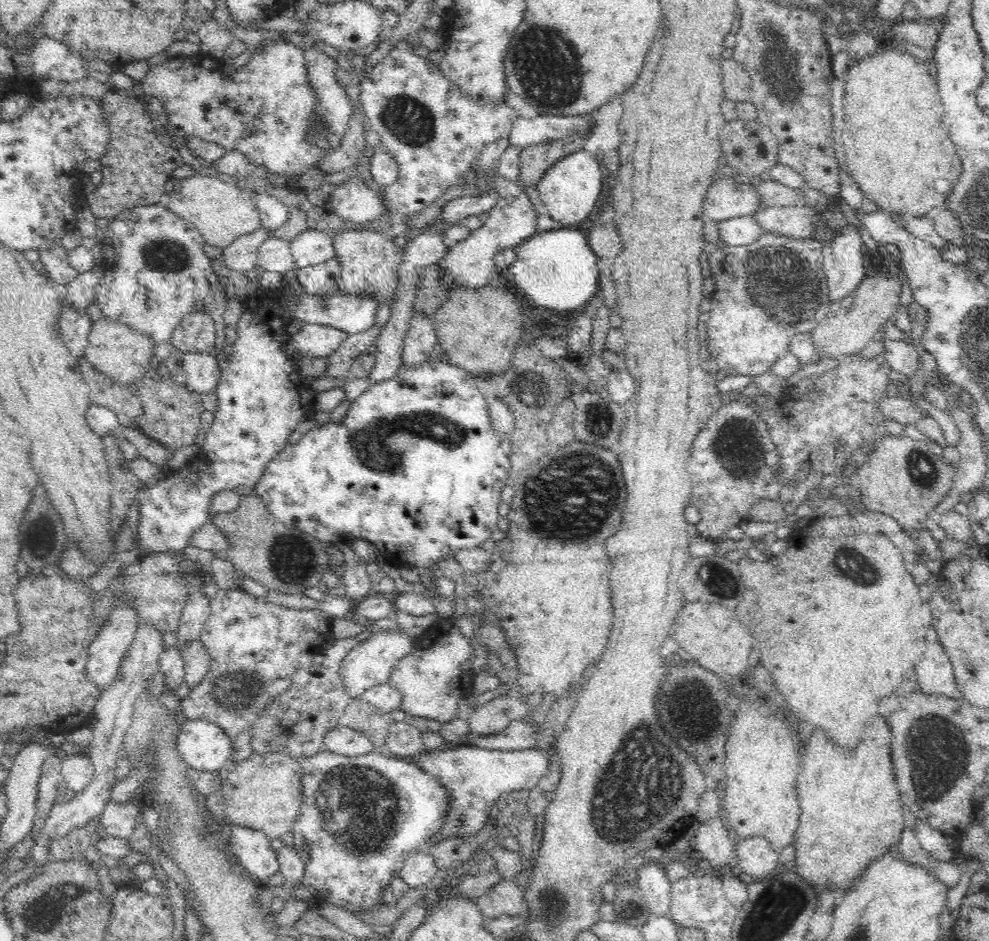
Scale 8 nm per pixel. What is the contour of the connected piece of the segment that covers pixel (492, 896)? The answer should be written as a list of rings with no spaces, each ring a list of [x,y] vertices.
[[[501,880],[477,898],[480,913],[484,915],[484,919],[499,918],[505,915],[524,915],[528,906],[523,894],[523,888],[516,886],[510,880]]]

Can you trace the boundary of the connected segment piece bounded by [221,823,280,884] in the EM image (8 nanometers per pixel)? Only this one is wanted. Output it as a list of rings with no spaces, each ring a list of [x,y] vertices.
[[[222,823],[222,834],[234,860],[257,883],[264,884],[280,869],[271,840],[262,831]]]

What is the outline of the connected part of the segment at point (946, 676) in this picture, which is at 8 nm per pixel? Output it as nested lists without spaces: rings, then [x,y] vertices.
[[[928,626],[926,638],[928,638],[928,650],[924,654],[924,662],[916,664],[916,674],[922,692],[942,694],[956,700],[963,699],[956,684],[950,658],[936,638],[936,629]]]

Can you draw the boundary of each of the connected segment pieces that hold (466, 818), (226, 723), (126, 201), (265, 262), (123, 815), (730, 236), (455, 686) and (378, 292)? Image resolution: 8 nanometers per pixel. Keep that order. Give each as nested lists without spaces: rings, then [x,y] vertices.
[[[457,746],[453,749],[429,750],[426,754],[405,757],[395,755],[387,748],[382,750],[388,758],[411,761],[424,772],[431,774],[447,788],[449,807],[441,834],[443,839],[453,837],[472,837],[486,824],[488,814],[501,794],[512,790],[526,790],[537,786],[548,772],[548,762],[556,759],[553,747],[544,749],[526,748],[524,750],[488,750],[472,746]]]
[[[242,588],[220,589],[209,599],[209,603],[208,620],[199,639],[208,649],[211,660],[209,669],[202,682],[192,687],[185,700],[177,702],[176,706],[182,719],[205,720],[224,729],[232,743],[233,763],[246,760],[253,753],[251,730],[268,704],[290,690],[294,673],[298,669],[307,669],[322,656],[331,641],[331,620],[334,618],[327,616],[319,608],[296,610],[266,602],[264,597],[246,593]]]
[[[108,91],[99,97],[103,115],[108,121],[110,140],[105,158],[101,160],[102,183],[87,195],[86,203],[94,213],[94,217],[111,219],[133,206],[162,203],[165,201],[164,188],[166,188],[168,178],[172,177],[174,169],[184,165],[178,149],[164,145],[160,142],[160,138],[156,137],[156,126],[152,125],[152,120],[156,115],[146,107],[141,97],[124,91]]]
[[[271,236],[259,246],[257,252],[257,265],[268,272],[286,273],[295,268],[292,256],[291,243]]]
[[[108,802],[100,815],[100,826],[105,829],[108,837],[128,839],[135,831],[138,809],[138,804],[134,803]]]
[[[753,215],[739,216],[717,222],[719,238],[732,249],[743,247],[759,239],[763,228],[754,220]]]
[[[453,617],[439,618],[427,632],[416,637],[416,652],[398,662],[388,682],[401,694],[401,710],[409,719],[422,716],[444,723],[458,718],[458,702],[469,696],[475,675],[472,670],[475,650],[469,641]]]
[[[375,224],[363,230],[342,228],[330,231],[335,257],[341,266],[339,293],[372,295],[379,303],[386,303],[397,292],[397,268],[404,256],[404,247],[396,245],[390,232],[384,233]]]

